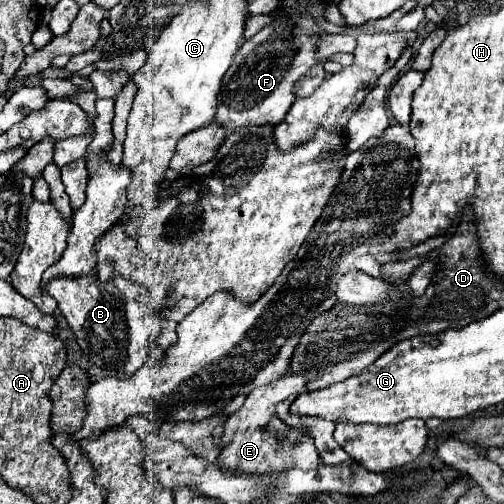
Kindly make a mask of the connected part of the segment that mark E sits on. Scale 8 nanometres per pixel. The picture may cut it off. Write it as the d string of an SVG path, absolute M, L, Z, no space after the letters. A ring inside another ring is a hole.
M322 371L316 373L300 373L300 375L284 375L280 377L280 381L272 381L264 387L254 389L242 409L236 413L238 417L238 425L234 429L234 433L214 433L216 443L222 447L216 465L228 473L254 473L254 475L276 475L282 473L286 469L302 469L302 471L310 471L316 469L320 465L320 455L314 447L314 439L302 431L302 429L292 429L290 437L284 439L284 443L276 443L276 437L266 437L266 433L262 433L262 427L272 419L272 415L276 413L276 405L280 401L284 401L288 395L292 393L300 393L306 389L306 383L314 377L320 377Z

